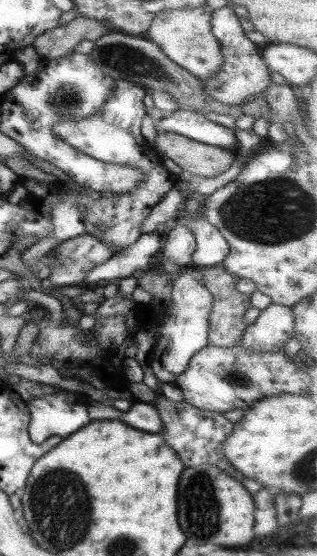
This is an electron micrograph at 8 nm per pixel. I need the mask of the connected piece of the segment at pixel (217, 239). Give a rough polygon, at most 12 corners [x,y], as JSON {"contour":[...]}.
{"contour":[[201,216],[188,221],[196,245],[193,265],[219,266],[229,252],[221,234]]}

